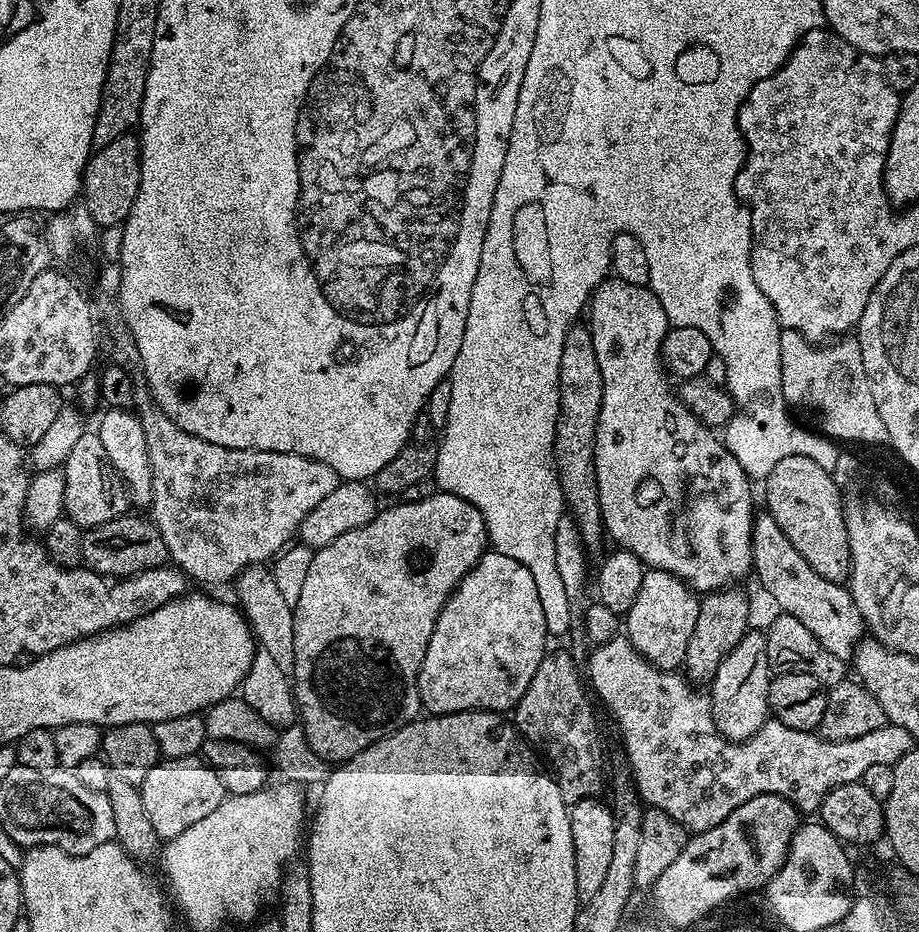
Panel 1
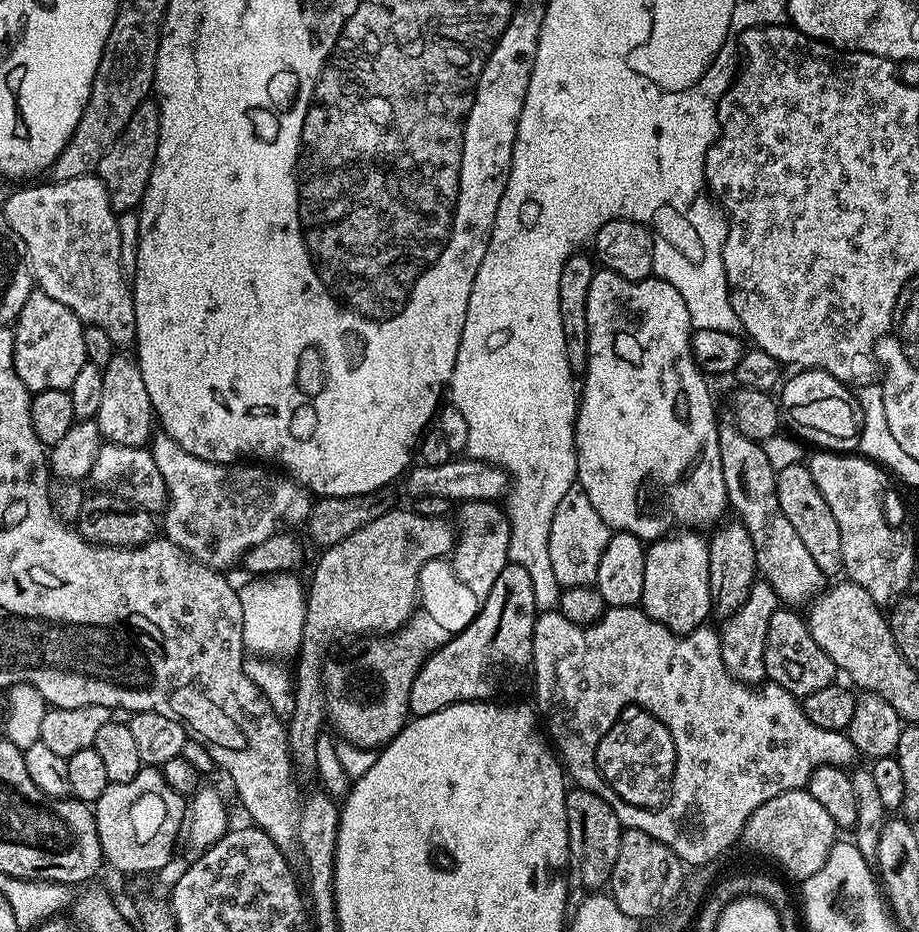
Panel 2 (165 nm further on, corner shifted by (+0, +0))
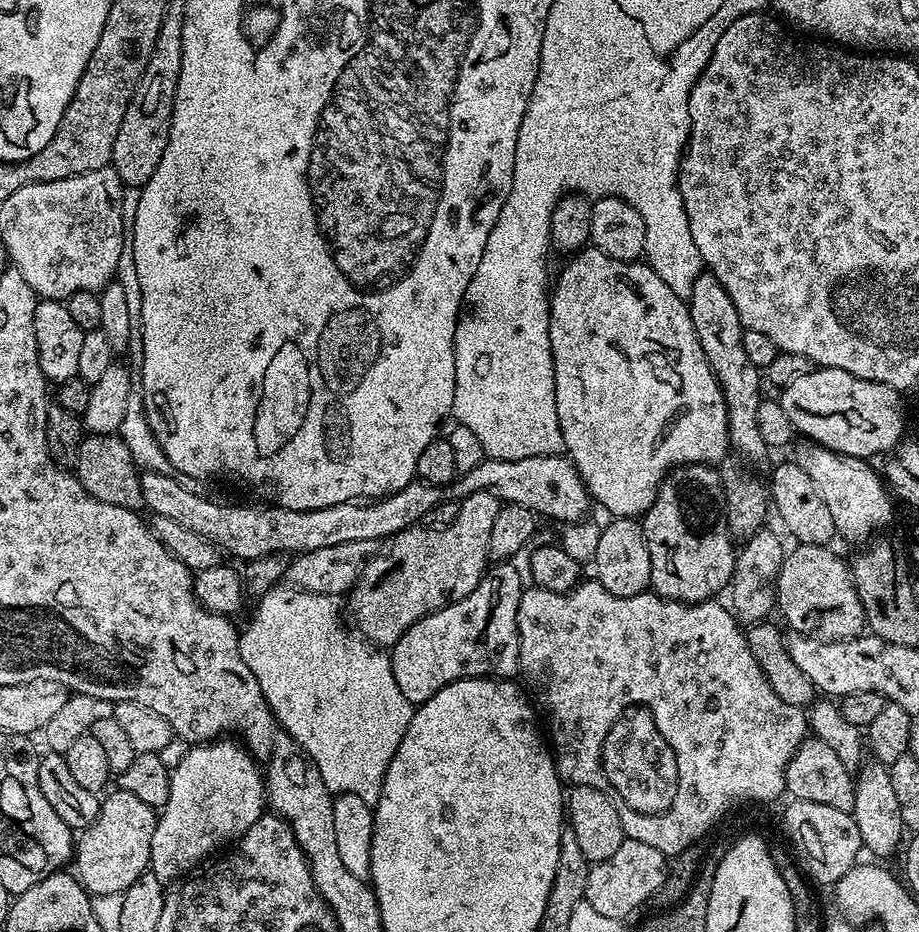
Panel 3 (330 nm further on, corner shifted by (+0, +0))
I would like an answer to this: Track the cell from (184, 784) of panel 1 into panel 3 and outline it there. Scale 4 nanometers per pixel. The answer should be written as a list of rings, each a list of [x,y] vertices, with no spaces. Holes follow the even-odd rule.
[[[112,791],[101,799],[96,821],[79,833],[74,844],[74,875],[93,897],[123,894],[143,872],[149,871],[152,863],[150,844],[154,842],[157,809],[142,802],[142,798],[134,798],[134,794]]]

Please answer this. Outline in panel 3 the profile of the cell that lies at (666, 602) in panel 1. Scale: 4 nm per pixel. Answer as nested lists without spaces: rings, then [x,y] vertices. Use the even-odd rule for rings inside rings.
[[[686,464],[672,469],[660,483],[658,494],[650,510],[644,513],[642,523],[646,546],[650,550],[650,588],[663,600],[701,604],[703,600],[719,597],[719,592],[731,585],[738,548],[726,522],[722,478],[713,465]]]

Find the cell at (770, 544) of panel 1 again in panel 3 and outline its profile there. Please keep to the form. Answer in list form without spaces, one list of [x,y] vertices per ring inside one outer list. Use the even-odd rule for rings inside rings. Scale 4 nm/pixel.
[[[707,270],[701,271],[699,278],[694,282],[692,295],[687,297],[686,303],[690,318],[696,327],[698,342],[706,354],[706,362],[720,383],[728,407],[728,443],[735,451],[737,448],[741,452],[741,457],[749,456],[752,460],[760,460],[770,452],[768,445],[763,441],[756,417],[762,399],[762,372],[754,366],[754,362],[750,362],[750,354],[746,354],[745,327],[740,323],[738,310],[734,310],[734,302],[730,302],[730,294],[726,294],[722,282],[718,282],[718,278]]]

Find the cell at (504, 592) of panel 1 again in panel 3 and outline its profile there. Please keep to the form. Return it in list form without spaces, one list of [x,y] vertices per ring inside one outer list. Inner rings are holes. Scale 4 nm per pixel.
[[[496,562],[458,602],[414,622],[390,649],[394,682],[413,706],[426,703],[438,690],[456,680],[512,678],[520,670],[518,602],[526,580],[512,562]]]

